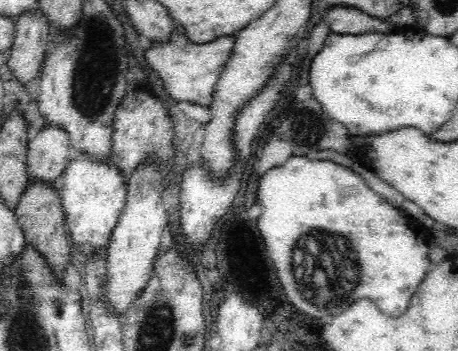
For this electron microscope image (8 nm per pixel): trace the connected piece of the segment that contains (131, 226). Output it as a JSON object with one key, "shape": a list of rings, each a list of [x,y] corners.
{"shape":[[[136,88],[132,92],[124,92],[122,100],[118,102],[118,108],[114,110],[112,118],[112,144],[111,153],[109,154],[110,163],[116,165],[116,169],[122,173],[122,177],[127,180],[127,196],[124,210],[120,213],[116,227],[110,234],[109,243],[107,244],[107,279],[105,280],[105,298],[108,299],[108,307],[118,316],[126,312],[126,308],[137,300],[140,290],[146,286],[150,272],[154,268],[154,256],[160,246],[160,236],[164,227],[169,222],[169,215],[164,205],[164,193],[166,191],[168,162],[172,160],[172,150],[170,149],[173,142],[173,123],[167,106],[162,99],[152,96],[148,90]]]}

